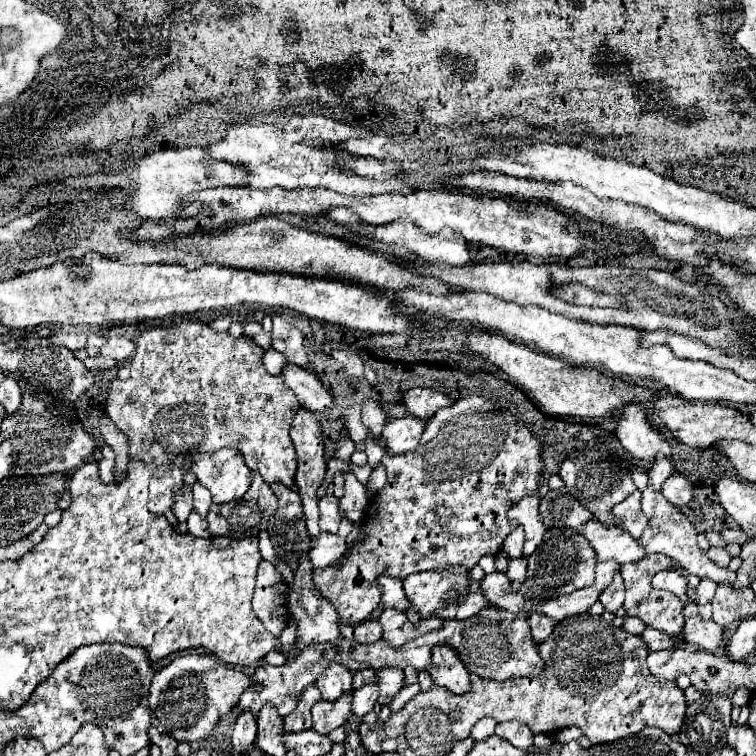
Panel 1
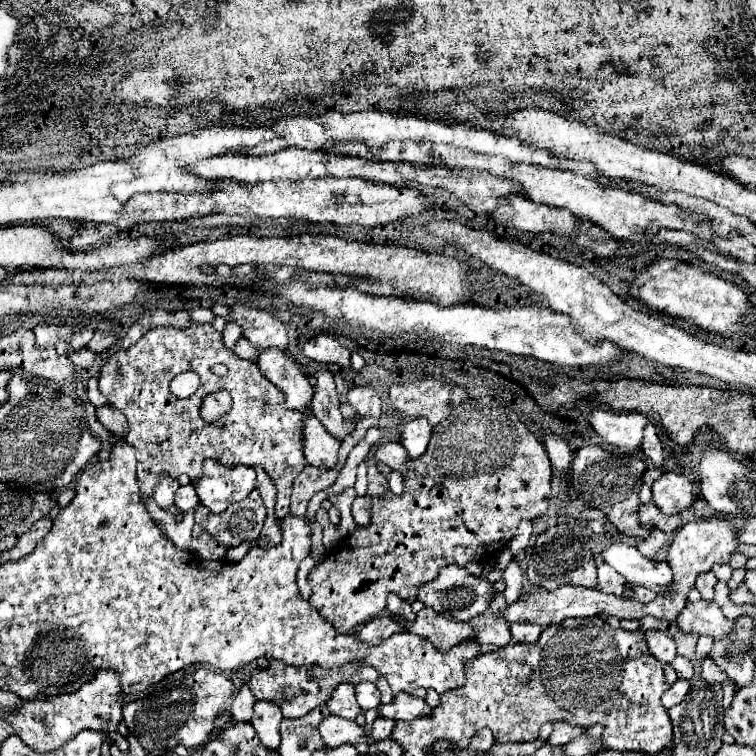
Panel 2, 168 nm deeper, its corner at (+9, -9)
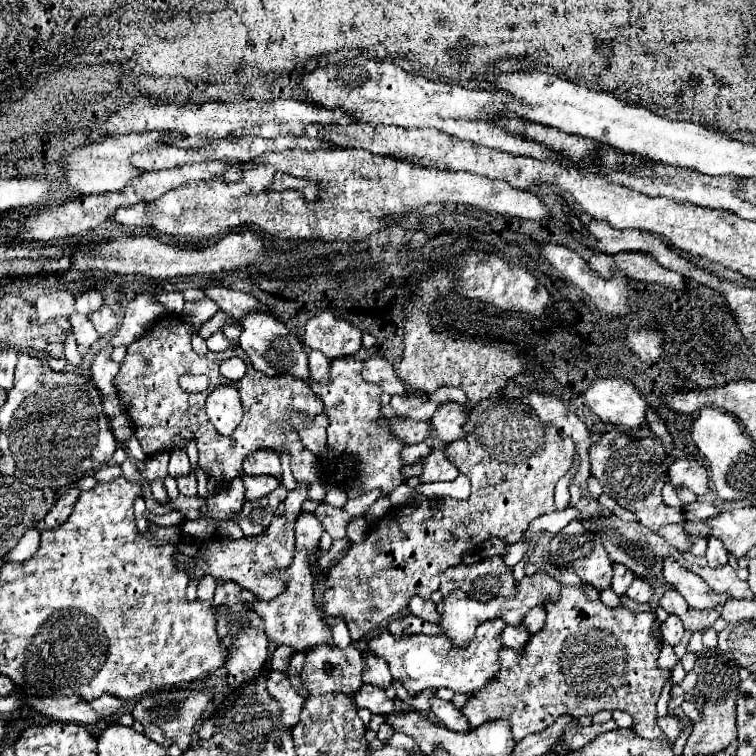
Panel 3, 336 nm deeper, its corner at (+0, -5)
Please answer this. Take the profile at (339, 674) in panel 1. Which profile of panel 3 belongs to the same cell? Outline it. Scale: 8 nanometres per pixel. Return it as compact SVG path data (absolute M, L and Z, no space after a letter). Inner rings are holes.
M364 684L360 686L356 692L354 692L354 702L360 706L360 708L366 708L370 710L372 714L390 714L394 712L394 702L384 694L384 690L380 688L374 688L370 684Z

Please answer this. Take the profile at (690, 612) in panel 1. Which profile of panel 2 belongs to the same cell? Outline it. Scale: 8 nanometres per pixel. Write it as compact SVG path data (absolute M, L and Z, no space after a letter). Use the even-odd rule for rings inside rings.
M689 602L677 616L677 626L685 632L697 632L699 636L713 636L713 638L723 638L727 636L735 620L727 620L721 612L721 608L715 602Z

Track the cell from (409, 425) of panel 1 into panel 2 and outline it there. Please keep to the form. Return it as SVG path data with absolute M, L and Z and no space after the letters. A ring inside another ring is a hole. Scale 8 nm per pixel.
M415 418L401 426L401 444L409 452L411 458L419 458L429 444L433 426L425 418Z

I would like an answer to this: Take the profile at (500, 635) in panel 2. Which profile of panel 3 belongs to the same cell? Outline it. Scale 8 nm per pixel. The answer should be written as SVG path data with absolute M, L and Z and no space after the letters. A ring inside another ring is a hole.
M506 626L500 634L502 644L508 648L522 648L522 644L526 644L526 640L530 638L530 634L526 632L526 628L520 626Z

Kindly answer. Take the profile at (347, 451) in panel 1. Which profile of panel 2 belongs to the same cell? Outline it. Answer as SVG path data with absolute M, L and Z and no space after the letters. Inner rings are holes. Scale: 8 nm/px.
M309 414L309 420L305 420L303 428L303 452L307 464L317 468L333 468L337 462L339 446L341 442L331 436L313 414Z

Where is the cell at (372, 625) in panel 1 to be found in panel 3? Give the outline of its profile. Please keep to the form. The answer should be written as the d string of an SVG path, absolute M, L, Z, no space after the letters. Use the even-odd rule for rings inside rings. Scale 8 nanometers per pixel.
M402 616L398 620L392 620L388 624L388 630L394 632L394 636L410 636L410 634L442 634L438 630L438 624L430 624L418 616Z

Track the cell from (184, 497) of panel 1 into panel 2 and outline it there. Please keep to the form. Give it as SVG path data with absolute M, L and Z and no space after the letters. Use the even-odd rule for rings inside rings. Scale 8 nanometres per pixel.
M161 476L159 478L159 484L155 486L155 502L161 506L161 508L169 508L173 506L173 496L175 496L175 490L179 488L179 482L177 478L171 478L171 476Z

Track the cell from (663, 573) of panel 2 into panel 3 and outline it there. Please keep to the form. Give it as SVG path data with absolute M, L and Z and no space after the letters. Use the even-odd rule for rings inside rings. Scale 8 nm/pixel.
M664 558L664 580L672 584L682 598L688 602L692 608L716 608L718 604L724 604L722 596L716 596L700 576L694 572L682 568L674 558Z

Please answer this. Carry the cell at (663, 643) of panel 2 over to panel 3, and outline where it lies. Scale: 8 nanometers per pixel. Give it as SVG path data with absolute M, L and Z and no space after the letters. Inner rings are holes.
M670 614L662 624L660 624L660 636L662 636L662 642L664 644L670 644L672 648L680 644L682 636L684 636L684 628L682 628L682 622L678 616Z

